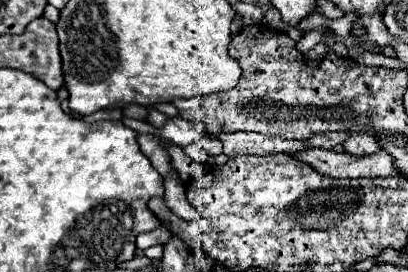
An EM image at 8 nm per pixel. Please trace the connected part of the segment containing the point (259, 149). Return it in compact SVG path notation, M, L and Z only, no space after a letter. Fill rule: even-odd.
M220 133L209 135L222 141L224 155L233 159L236 155L266 155L266 153L292 153L306 149L300 141L288 141L282 137L266 137L260 133Z

